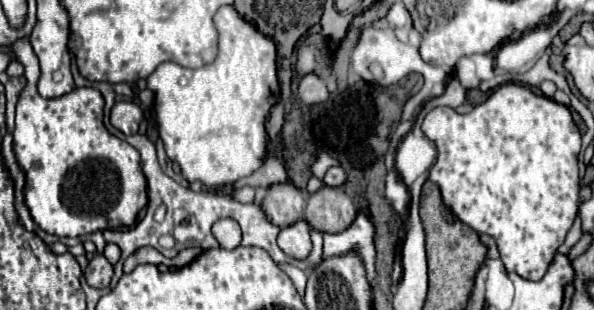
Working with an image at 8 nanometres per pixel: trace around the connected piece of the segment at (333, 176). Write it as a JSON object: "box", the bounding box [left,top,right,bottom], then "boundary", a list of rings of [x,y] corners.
{"box":[324,166,346,186],"boundary":[[[332,166],[324,176],[326,186],[340,186],[340,184],[344,184],[344,180],[346,180],[346,174],[340,166]]]}

